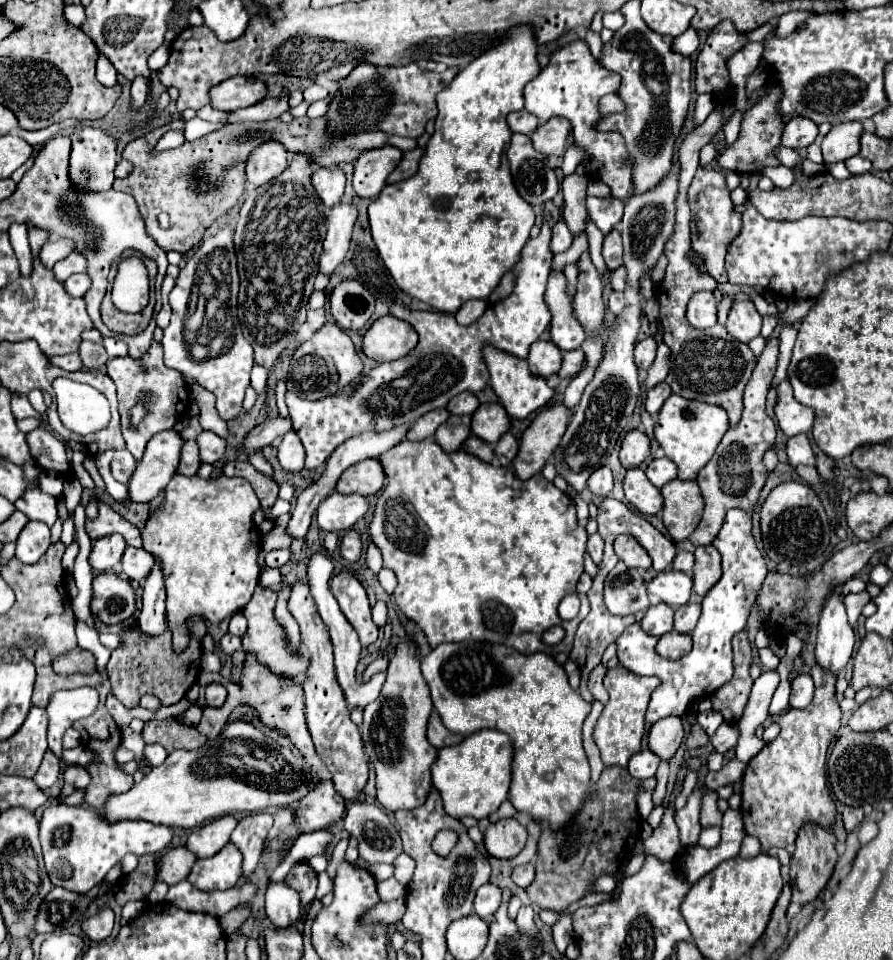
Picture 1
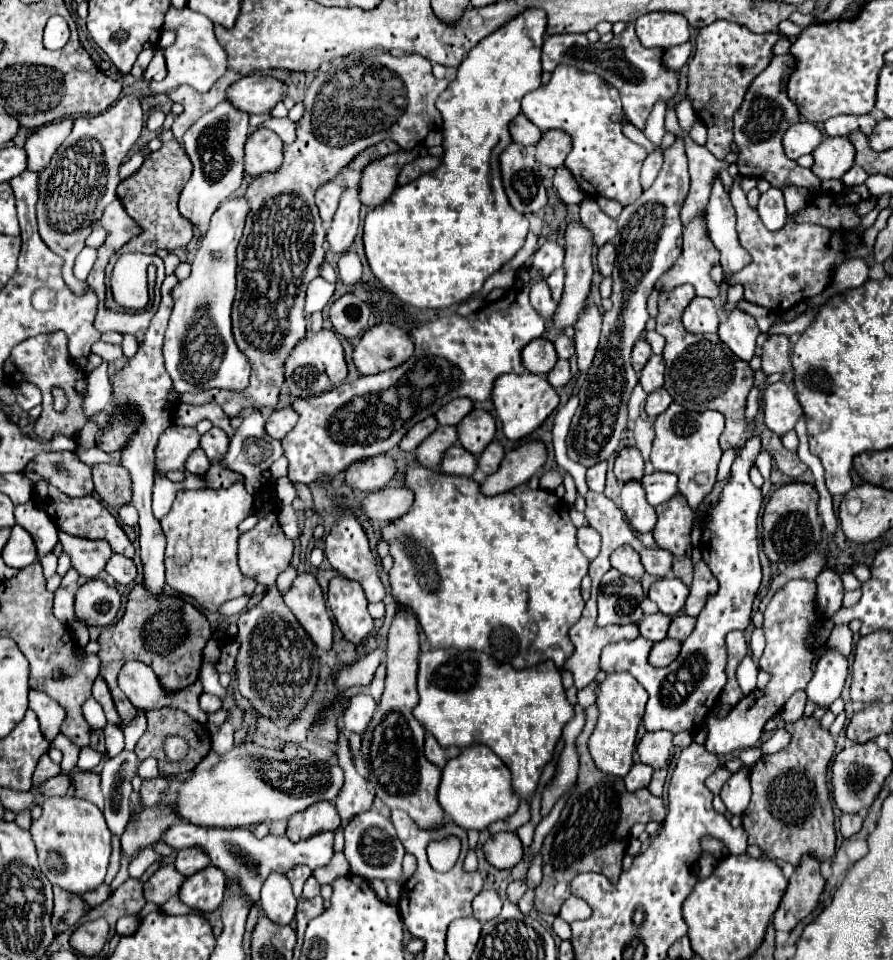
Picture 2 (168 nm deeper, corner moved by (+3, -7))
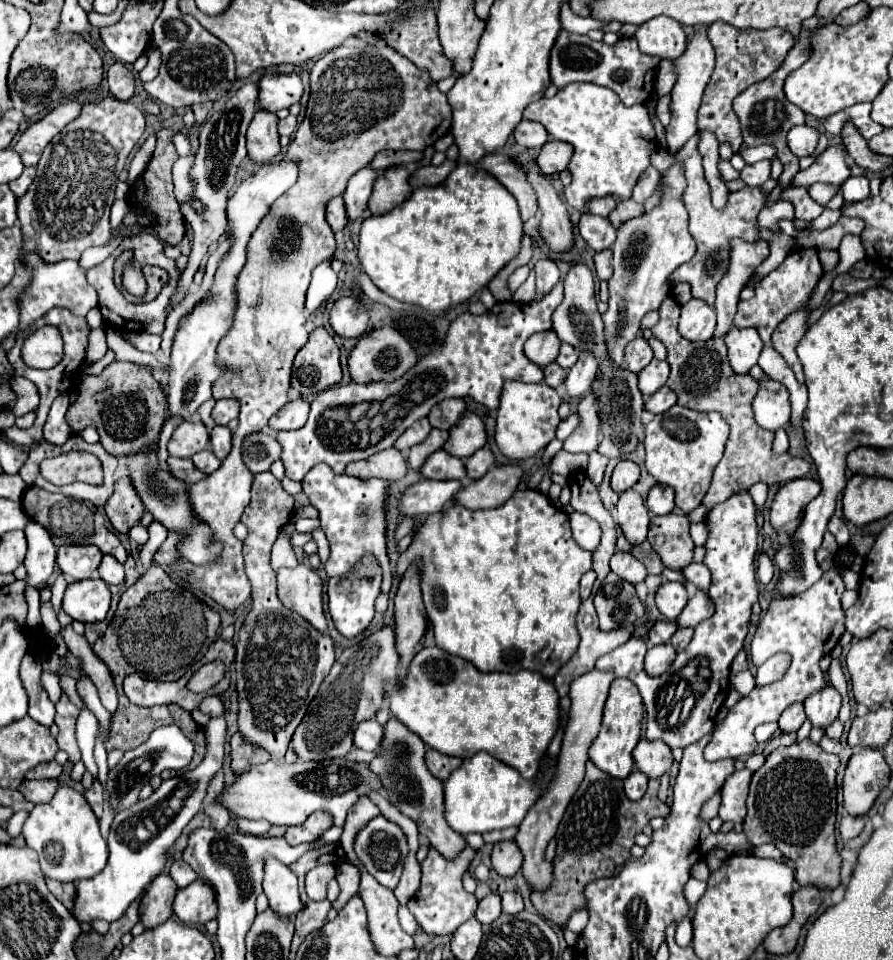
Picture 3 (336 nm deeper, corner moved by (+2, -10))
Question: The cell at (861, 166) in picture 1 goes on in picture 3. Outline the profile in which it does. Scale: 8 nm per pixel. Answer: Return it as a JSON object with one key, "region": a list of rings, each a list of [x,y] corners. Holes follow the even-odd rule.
{"region":[[[851,176],[841,186],[845,202],[861,202],[869,198],[869,180],[865,176]]]}

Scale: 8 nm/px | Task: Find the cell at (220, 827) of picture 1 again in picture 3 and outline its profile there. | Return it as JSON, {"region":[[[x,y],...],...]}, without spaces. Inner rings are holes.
{"region":[[[175,860],[175,862],[171,864],[169,874],[171,874],[171,878],[175,880],[177,888],[185,888],[185,886],[189,886],[191,882],[197,880],[195,870],[193,870],[189,864],[185,864],[183,860]]]}

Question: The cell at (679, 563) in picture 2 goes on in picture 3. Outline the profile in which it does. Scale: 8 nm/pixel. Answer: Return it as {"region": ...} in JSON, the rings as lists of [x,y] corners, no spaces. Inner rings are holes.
{"region":[[[689,564],[685,570],[683,570],[683,574],[687,576],[687,582],[691,584],[691,586],[697,586],[699,590],[703,590],[703,592],[707,592],[709,590],[709,584],[711,584],[711,572],[709,572],[709,568],[705,566],[705,564]]]}

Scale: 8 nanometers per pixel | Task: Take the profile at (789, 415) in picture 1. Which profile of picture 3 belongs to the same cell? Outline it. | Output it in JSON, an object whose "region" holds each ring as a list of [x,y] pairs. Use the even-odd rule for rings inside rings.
{"region":[[[761,380],[759,392],[753,398],[753,416],[755,422],[765,430],[779,430],[789,424],[791,418],[791,404],[789,404],[789,392],[783,388],[783,384],[775,380]]]}

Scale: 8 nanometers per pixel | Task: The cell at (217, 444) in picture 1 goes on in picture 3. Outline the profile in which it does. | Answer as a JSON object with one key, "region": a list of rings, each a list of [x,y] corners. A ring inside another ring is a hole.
{"region":[[[215,426],[211,430],[211,450],[219,460],[231,452],[231,436],[233,432],[227,426]]]}

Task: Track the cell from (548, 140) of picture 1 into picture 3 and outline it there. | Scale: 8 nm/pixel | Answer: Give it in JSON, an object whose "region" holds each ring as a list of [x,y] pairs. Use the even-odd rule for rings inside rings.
{"region":[[[549,140],[541,150],[539,150],[539,156],[537,156],[537,164],[541,168],[543,174],[551,176],[555,172],[563,172],[569,164],[573,156],[573,148],[571,144],[567,142],[561,142],[561,140]]]}

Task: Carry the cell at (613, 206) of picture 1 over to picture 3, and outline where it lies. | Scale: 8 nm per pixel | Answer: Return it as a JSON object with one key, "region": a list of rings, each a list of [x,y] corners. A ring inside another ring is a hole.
{"region":[[[595,214],[581,216],[579,232],[595,252],[611,248],[611,244],[615,242],[615,228],[611,226],[609,218],[603,216],[595,216]]]}

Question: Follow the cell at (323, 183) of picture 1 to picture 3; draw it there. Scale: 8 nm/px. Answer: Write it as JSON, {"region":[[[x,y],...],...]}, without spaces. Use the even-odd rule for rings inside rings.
{"region":[[[335,196],[331,204],[327,204],[327,222],[333,228],[333,232],[339,232],[347,226],[347,212],[345,212],[345,202],[341,196]]]}

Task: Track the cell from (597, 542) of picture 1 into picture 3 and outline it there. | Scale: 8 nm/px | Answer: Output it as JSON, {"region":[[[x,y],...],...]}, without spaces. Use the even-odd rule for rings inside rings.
{"region":[[[571,512],[569,520],[571,520],[571,530],[573,530],[575,542],[581,548],[593,552],[601,540],[599,524],[595,524],[595,520],[591,520],[587,514],[581,514],[581,512]]]}

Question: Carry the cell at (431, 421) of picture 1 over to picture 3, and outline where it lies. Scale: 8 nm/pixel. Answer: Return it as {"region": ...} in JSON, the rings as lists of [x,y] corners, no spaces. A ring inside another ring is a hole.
{"region":[[[427,418],[417,420],[411,428],[407,428],[407,430],[399,436],[399,440],[397,440],[393,446],[395,446],[397,450],[401,450],[401,452],[407,452],[411,446],[423,442],[423,440],[427,438],[429,432],[431,432],[431,424],[429,424],[429,420],[427,420]]]}

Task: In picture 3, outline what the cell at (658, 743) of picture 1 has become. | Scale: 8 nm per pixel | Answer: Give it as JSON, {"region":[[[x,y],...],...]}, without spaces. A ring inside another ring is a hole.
{"region":[[[639,740],[633,750],[633,758],[637,770],[641,770],[647,778],[661,778],[661,774],[665,774],[673,764],[671,748],[659,740]]]}

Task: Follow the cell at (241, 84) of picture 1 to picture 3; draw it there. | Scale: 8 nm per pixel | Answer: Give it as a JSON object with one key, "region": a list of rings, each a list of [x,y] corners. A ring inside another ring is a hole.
{"region":[[[267,74],[259,82],[259,108],[277,112],[281,108],[291,108],[303,96],[301,78],[291,74]]]}

